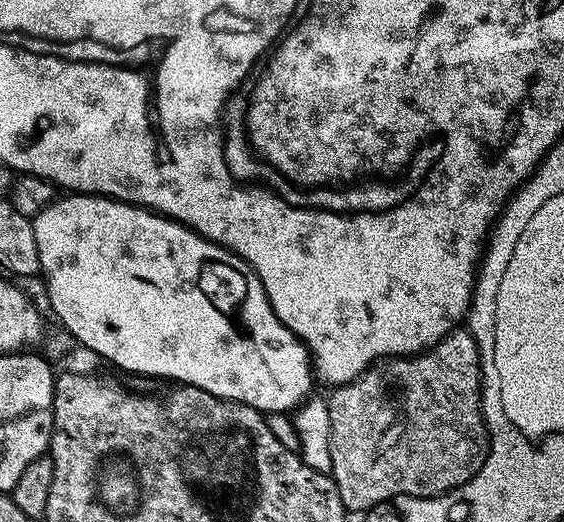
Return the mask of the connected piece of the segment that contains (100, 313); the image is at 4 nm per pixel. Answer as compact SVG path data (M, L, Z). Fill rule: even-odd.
M64 195L64 198L53 200L38 216L32 218L34 240L38 243L38 259L40 273L48 284L48 301L61 321L63 332L67 333L73 342L81 341L92 353L105 357L112 365L125 369L128 373L145 373L148 377L169 377L172 383L193 385L202 391L210 391L210 395L221 397L227 401L237 401L249 405L259 413L291 414L297 407L307 401L312 392L314 370L308 348L281 323L278 315L268 302L266 291L258 279L258 275L236 253L199 237L192 229L179 225L168 217L153 213L138 205L129 205L126 201L117 201L111 197L99 195Z

